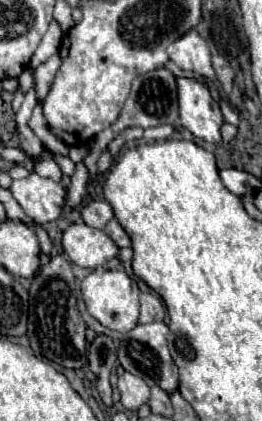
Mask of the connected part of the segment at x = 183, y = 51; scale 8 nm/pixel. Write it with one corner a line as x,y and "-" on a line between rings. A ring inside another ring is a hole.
196,28
188,30
188,34
176,38
172,46
168,46
170,60
180,66
182,70
192,70
200,76
216,80
216,74
210,64
210,48
206,40
198,34

